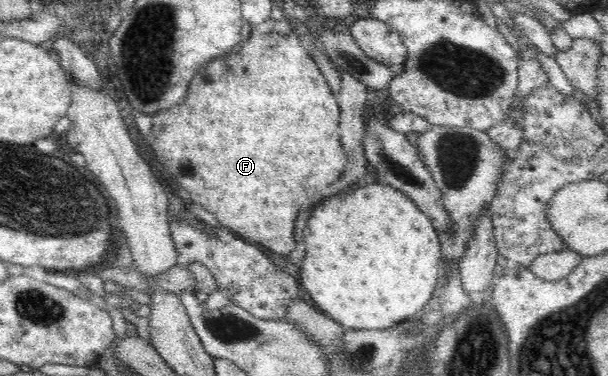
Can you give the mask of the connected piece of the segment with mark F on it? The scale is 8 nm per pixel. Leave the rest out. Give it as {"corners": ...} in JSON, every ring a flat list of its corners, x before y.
{"corners":[[271,18,252,28,250,38,244,42,242,50,231,55,218,57,202,66,194,75,192,82,189,84,186,98,184,102,168,108,168,110,160,110,151,114,152,132,150,139,146,142,150,143,154,149,154,154,158,161,168,170,177,184,182,184,180,191,186,190,186,200,190,198,192,202,204,206,209,220,216,225,229,228,234,232,235,236,242,237,250,244,260,244,272,253,280,255,289,255,296,250,296,242,294,242,294,224,300,216,300,210,306,206,306,202,316,196,316,192,328,188,332,182,336,182,340,178,340,174,344,172,344,149,342,149,342,141,340,141,340,130,338,130,338,120,340,120,340,106,338,100,334,98,332,90,326,78,322,75,318,64,314,58,302,47,298,36,293,28,288,24,286,18,274,21]]}

